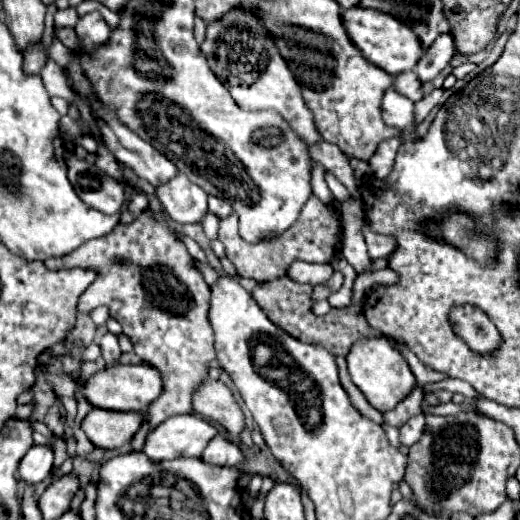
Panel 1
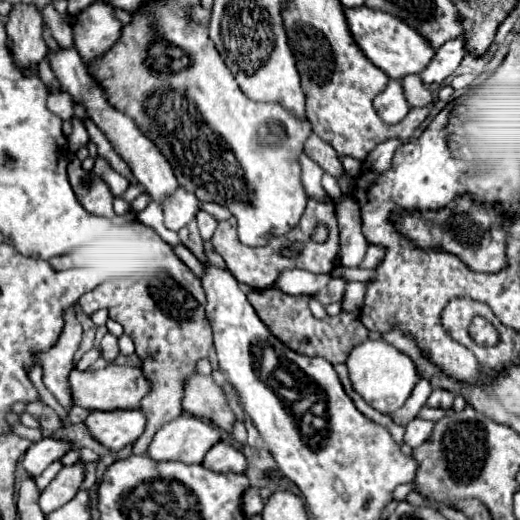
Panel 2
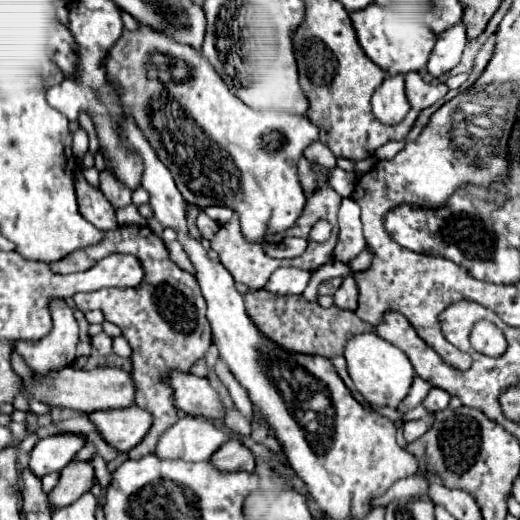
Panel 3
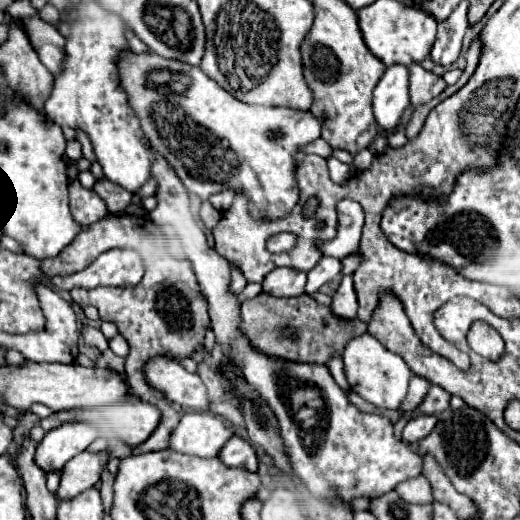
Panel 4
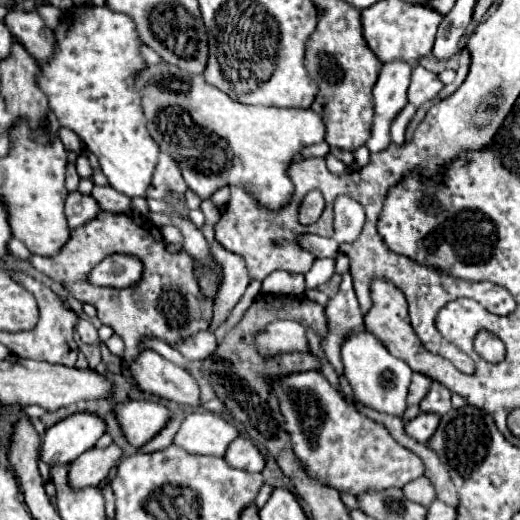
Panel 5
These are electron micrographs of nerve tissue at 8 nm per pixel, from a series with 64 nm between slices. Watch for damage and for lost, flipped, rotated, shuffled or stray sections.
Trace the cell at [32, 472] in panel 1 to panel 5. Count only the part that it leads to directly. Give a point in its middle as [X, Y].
[66, 441]

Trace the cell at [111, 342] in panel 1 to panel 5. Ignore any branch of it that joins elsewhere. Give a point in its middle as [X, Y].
[88, 333]

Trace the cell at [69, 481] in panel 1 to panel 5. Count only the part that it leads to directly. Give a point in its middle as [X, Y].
[91, 469]

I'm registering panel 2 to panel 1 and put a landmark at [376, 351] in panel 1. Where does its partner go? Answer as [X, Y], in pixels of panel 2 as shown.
[379, 357]

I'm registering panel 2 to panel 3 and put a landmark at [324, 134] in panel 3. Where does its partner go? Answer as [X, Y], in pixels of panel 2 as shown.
[322, 128]

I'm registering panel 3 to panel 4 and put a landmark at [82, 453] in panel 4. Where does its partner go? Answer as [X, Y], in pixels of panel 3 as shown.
[80, 456]

